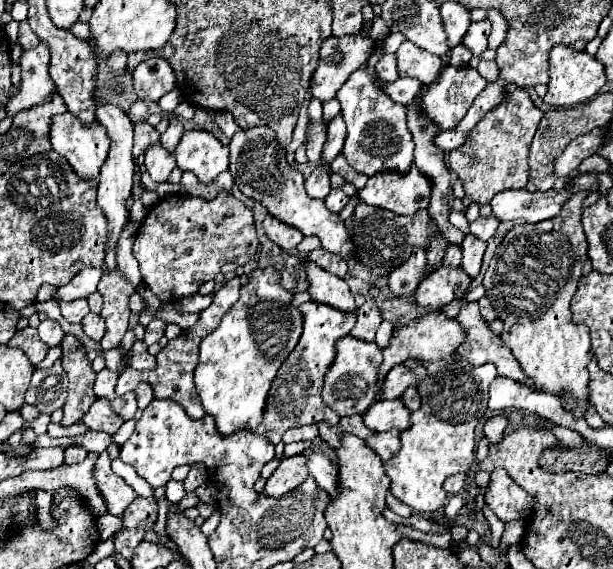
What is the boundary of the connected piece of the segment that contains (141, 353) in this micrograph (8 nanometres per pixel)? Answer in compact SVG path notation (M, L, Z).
M136 341L132 345L130 367L138 369L138 371L152 371L152 369L156 369L156 357L148 353L148 347L142 341Z

